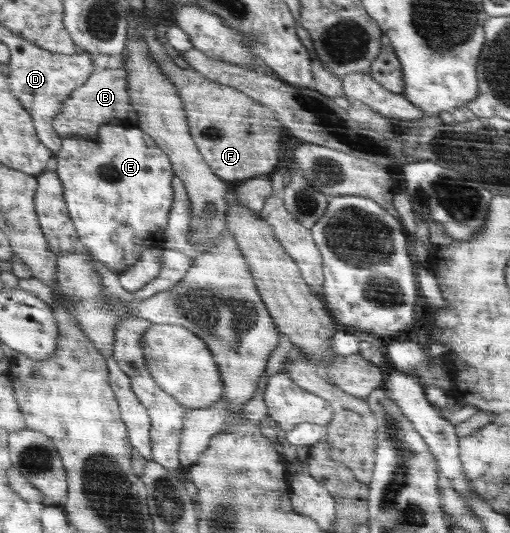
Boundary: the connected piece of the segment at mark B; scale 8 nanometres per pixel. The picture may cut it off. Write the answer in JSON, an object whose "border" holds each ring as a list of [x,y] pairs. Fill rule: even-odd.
{"border":[[[112,66],[102,71],[95,70],[85,85],[66,99],[61,113],[54,117],[53,121],[54,131],[62,140],[70,136],[84,137],[84,134],[86,134],[86,139],[90,139],[103,125],[122,127],[137,127],[138,125],[138,112],[130,103],[126,72],[123,68]]]}

